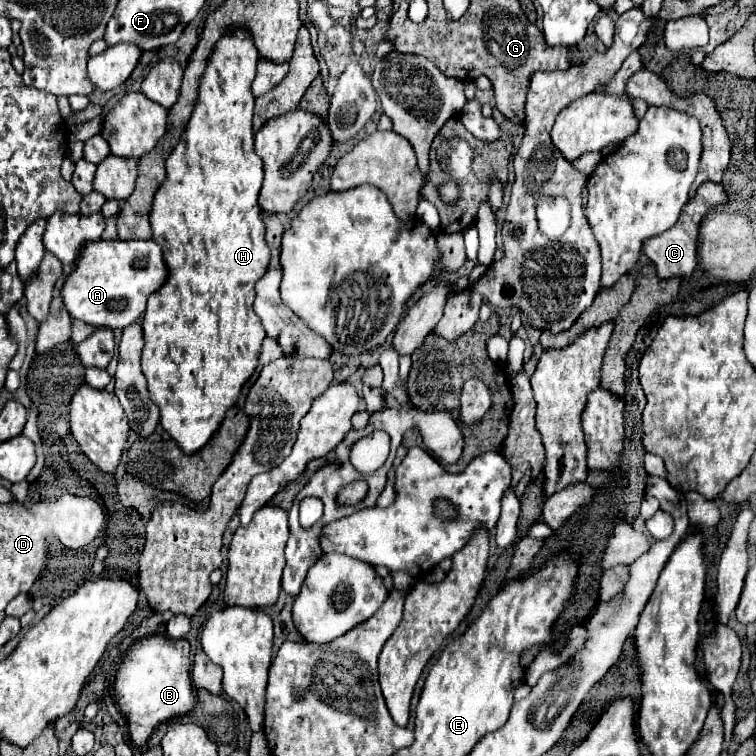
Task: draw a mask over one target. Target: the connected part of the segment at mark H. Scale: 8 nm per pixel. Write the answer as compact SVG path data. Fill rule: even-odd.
M234 28L232 34L222 36L208 60L204 78L200 78L198 100L190 122L180 144L166 160L168 174L150 210L154 242L162 246L170 274L166 284L148 298L148 308L142 318L142 372L148 380L150 398L160 408L162 428L186 454L204 448L220 428L226 410L236 404L244 382L256 370L266 338L262 322L252 308L256 296L254 286L270 264L270 248L264 240L266 230L258 206L262 158L254 152L252 130L254 96L250 86L256 76L256 66L258 54L250 32Z

